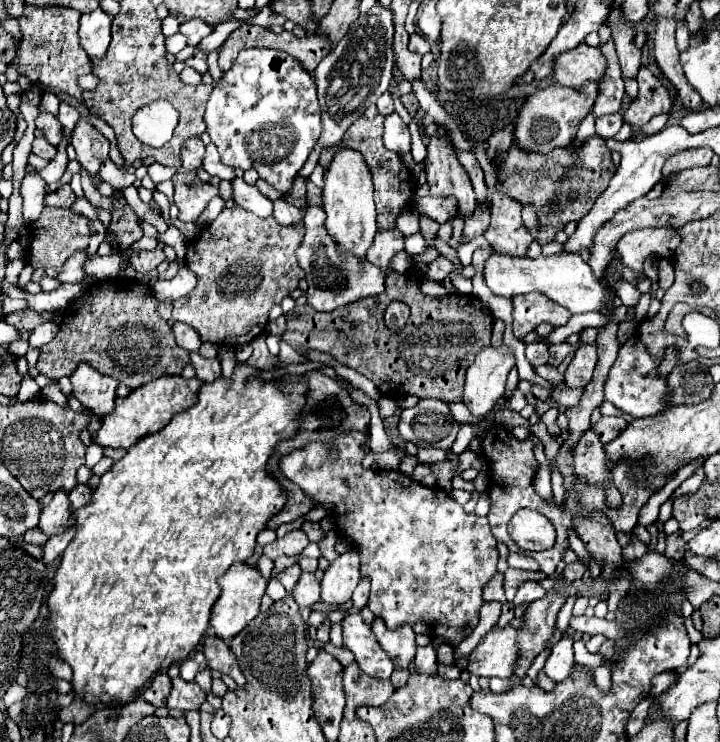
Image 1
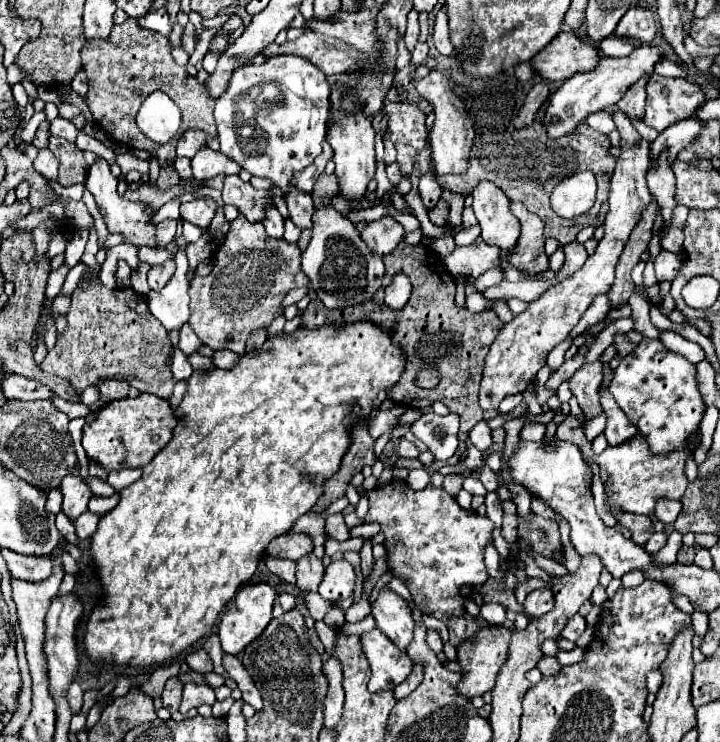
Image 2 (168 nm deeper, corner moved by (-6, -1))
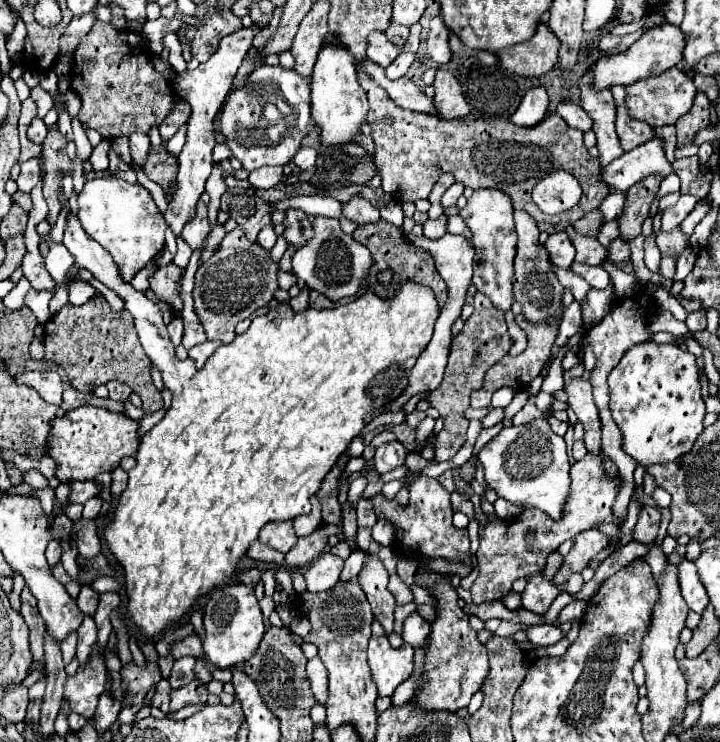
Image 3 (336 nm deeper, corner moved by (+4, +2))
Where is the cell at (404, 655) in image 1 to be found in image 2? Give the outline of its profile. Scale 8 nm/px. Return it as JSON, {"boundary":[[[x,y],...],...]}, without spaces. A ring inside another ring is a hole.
{"boundary":[[[388,585],[378,591],[376,601],[372,603],[372,615],[376,619],[376,627],[386,633],[400,649],[406,649],[410,645],[414,631],[412,613],[406,601]]]}

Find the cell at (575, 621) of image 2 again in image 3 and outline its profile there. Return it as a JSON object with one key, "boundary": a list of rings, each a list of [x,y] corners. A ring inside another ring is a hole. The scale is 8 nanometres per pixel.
{"boundary":[[[542,624],[542,626],[530,626],[526,630],[530,642],[538,644],[538,646],[550,646],[550,644],[556,644],[558,640],[564,638],[560,626],[554,626],[554,624]]]}

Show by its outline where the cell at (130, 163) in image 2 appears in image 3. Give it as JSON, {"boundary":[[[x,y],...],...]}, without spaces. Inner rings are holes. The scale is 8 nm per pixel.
{"boundary":[[[103,139],[100,144],[93,149],[90,157],[90,163],[95,171],[105,171],[108,168],[108,152],[111,147],[109,140]]]}

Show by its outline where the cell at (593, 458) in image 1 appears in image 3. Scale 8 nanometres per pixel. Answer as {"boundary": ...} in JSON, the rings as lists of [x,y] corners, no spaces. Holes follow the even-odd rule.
{"boundary":[[[642,506],[638,522],[632,530],[632,538],[640,544],[650,544],[658,536],[658,524],[660,524],[660,512],[652,506]]]}

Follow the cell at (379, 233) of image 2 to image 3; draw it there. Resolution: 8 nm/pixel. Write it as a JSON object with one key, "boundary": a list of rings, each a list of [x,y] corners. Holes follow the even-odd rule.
{"boundary":[[[354,196],[348,204],[344,204],[344,216],[358,226],[380,222],[378,208],[374,208],[368,200],[364,200],[360,196]]]}

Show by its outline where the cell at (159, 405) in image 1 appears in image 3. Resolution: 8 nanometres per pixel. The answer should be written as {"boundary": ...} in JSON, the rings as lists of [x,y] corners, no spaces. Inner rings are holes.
{"boundary":[[[80,406],[52,420],[48,454],[58,462],[58,480],[92,480],[100,472],[114,472],[124,456],[134,456],[140,446],[140,422],[122,412],[110,412],[94,406]]]}

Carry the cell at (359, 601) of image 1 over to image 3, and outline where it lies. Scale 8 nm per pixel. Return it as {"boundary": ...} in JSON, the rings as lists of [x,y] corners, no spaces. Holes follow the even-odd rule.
{"boundary":[[[344,504],[342,506],[342,532],[344,532],[346,544],[352,548],[352,552],[358,550],[358,546],[356,546],[356,530],[358,530],[356,512],[350,508],[350,504]]]}

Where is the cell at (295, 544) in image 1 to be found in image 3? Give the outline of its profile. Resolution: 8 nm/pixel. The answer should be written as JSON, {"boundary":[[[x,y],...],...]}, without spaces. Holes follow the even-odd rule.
{"boundary":[[[268,522],[268,526],[264,526],[260,530],[258,540],[266,546],[272,546],[278,552],[288,552],[294,544],[296,544],[296,534],[292,528],[292,522]]]}

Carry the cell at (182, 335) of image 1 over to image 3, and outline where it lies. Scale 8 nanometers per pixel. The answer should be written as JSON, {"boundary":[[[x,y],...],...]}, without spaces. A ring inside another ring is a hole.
{"boundary":[[[180,316],[172,318],[172,322],[168,324],[168,334],[170,334],[172,344],[180,346],[180,340],[182,340],[182,318]]]}

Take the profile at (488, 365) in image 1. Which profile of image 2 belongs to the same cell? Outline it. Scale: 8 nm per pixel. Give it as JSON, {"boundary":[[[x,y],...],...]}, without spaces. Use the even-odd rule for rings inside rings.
{"boundary":[[[614,111],[612,117],[620,133],[620,155],[616,159],[616,169],[610,181],[610,197],[608,197],[610,209],[604,221],[606,235],[598,243],[596,253],[588,257],[584,267],[578,273],[574,273],[574,277],[568,277],[560,285],[548,289],[540,299],[530,303],[528,311],[514,315],[514,319],[504,325],[504,329],[492,343],[490,353],[486,357],[484,377],[480,385],[480,407],[484,411],[498,409],[498,403],[506,395],[522,393],[536,379],[536,373],[546,365],[548,353],[560,341],[564,341],[576,327],[578,319],[590,307],[592,299],[600,293],[606,293],[612,287],[614,267],[618,263],[618,257],[630,237],[630,231],[638,223],[638,217],[650,203],[650,191],[646,187],[646,171],[650,167],[650,157],[648,157],[650,145],[640,137],[640,133],[632,127],[630,119],[622,111]]]}

